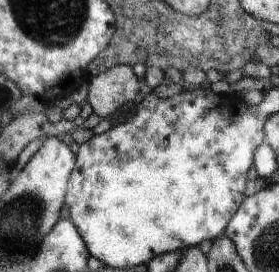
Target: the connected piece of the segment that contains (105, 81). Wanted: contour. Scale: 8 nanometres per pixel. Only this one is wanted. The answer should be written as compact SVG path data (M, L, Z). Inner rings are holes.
M116 65L89 81L87 102L94 113L107 117L137 96L139 82L128 65Z

